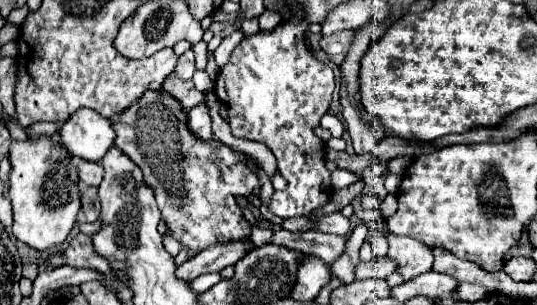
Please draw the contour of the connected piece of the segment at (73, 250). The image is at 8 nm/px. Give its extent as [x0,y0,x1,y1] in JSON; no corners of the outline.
[63,233,111,275]

